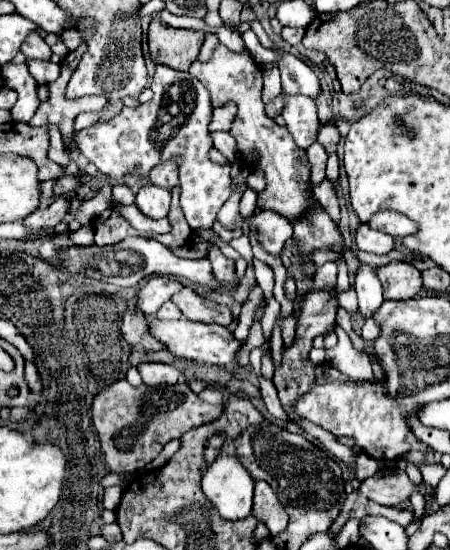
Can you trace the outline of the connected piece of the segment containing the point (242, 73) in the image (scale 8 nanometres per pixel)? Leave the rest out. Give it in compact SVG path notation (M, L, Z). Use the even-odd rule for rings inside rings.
M218 44L208 62L192 62L192 70L188 70L194 78L198 78L204 88L212 96L212 106L224 106L226 102L238 104L238 118L232 124L230 134L238 142L240 154L246 154L250 150L256 150L256 166L266 172L266 190L258 194L258 208L262 210L274 210L290 220L300 218L312 204L310 192L306 188L310 186L310 168L304 150L296 146L288 130L282 130L282 126L276 126L274 120L270 120L264 112L262 104L263 78L259 73L259 66L248 54L236 54L230 52L223 44Z

